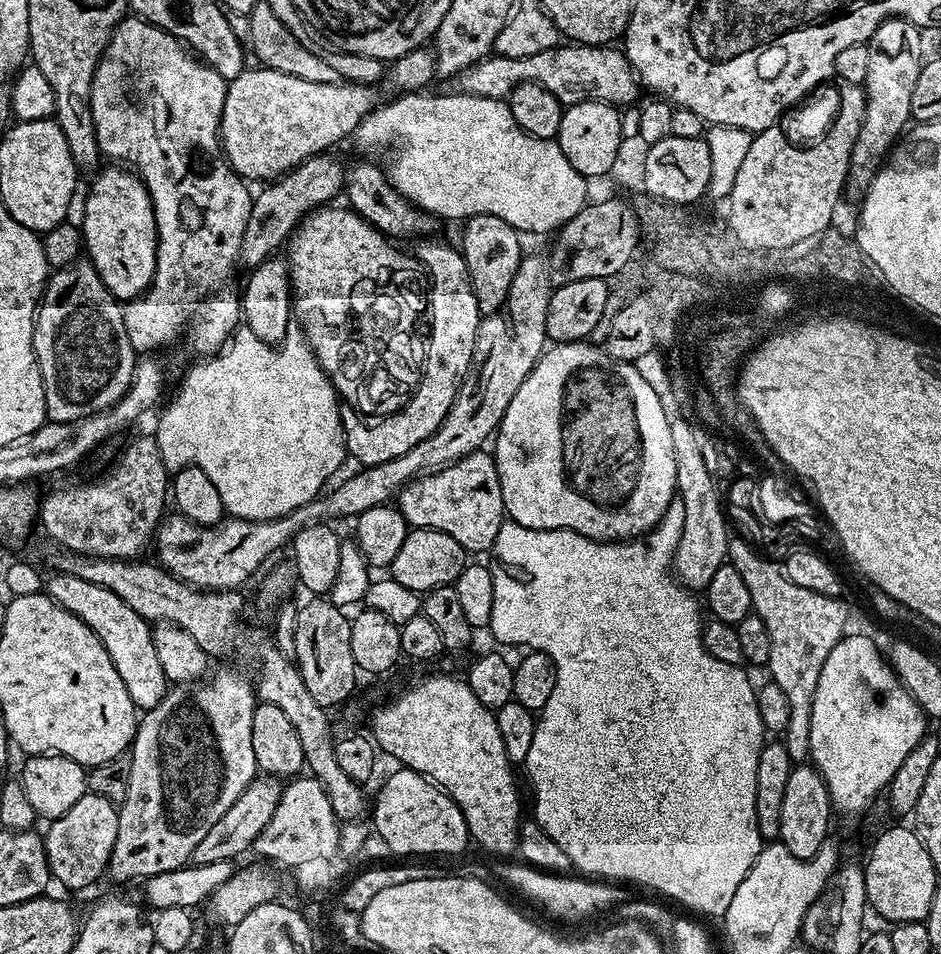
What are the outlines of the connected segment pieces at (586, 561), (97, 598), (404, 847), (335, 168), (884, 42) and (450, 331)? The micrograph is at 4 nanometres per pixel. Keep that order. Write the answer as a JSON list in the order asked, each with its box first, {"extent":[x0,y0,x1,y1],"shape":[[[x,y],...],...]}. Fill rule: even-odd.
[{"extent":[490,498,766,917],"shape":[[[674,498],[670,502],[670,506],[666,510],[666,514],[661,518],[660,523],[656,527],[651,528],[648,533],[631,540],[621,540],[619,542],[605,542],[602,540],[591,540],[577,532],[571,532],[569,528],[527,528],[521,524],[506,522],[498,530],[498,538],[494,542],[494,546],[490,550],[490,556],[493,556],[496,561],[491,561],[492,577],[494,578],[494,610],[492,611],[492,622],[490,625],[490,633],[496,640],[501,640],[504,644],[525,644],[525,649],[534,652],[546,653],[554,663],[556,663],[556,681],[554,682],[554,690],[550,694],[550,699],[546,702],[546,706],[542,706],[536,716],[536,729],[534,730],[534,743],[530,745],[530,754],[526,754],[523,762],[523,767],[528,768],[528,776],[532,779],[532,788],[536,791],[536,813],[534,819],[539,824],[546,834],[550,834],[550,838],[554,838],[554,842],[558,842],[558,846],[562,846],[562,850],[566,850],[569,861],[573,865],[576,864],[581,868],[581,873],[587,874],[592,878],[607,878],[612,882],[626,882],[622,880],[633,880],[636,884],[645,884],[648,888],[653,888],[656,892],[661,892],[664,896],[669,896],[672,900],[677,900],[680,904],[685,904],[688,908],[693,908],[696,912],[701,912],[704,916],[723,917],[724,912],[730,906],[730,901],[734,899],[734,890],[738,890],[738,886],[742,882],[742,878],[746,878],[746,874],[754,866],[754,862],[758,858],[762,841],[760,839],[760,831],[758,830],[758,822],[756,821],[756,811],[754,810],[754,790],[756,789],[756,779],[758,778],[758,754],[766,743],[766,733],[763,729],[764,723],[758,714],[758,702],[756,701],[756,688],[754,684],[748,681],[748,676],[743,671],[745,670],[739,664],[718,664],[713,662],[711,654],[706,650],[704,645],[704,633],[702,631],[702,615],[700,616],[700,608],[702,612],[702,604],[695,600],[693,593],[685,588],[679,580],[676,579],[672,570],[672,559],[678,550],[678,538],[682,538],[682,530],[686,526],[686,506],[679,498]]]},{"extent":[47,574,170,709],"shape":[[[63,574],[53,577],[52,581],[47,581],[47,595],[66,610],[70,610],[70,614],[86,622],[90,630],[94,630],[106,654],[110,654],[110,662],[114,662],[114,670],[118,670],[118,678],[122,678],[122,686],[126,686],[126,694],[130,694],[137,709],[156,708],[168,692],[170,682],[158,662],[158,650],[154,650],[153,625],[134,614],[134,610],[130,610],[130,606],[126,606],[126,602],[122,602],[118,594],[102,590],[102,586],[94,586],[83,578]]]},{"extent":[370,767,470,858],"shape":[[[406,767],[399,771],[381,786],[370,812],[370,820],[372,816],[376,832],[384,839],[385,846],[400,856],[420,858],[416,856],[423,852],[460,852],[470,844],[462,810],[448,793],[419,772]]]},{"extent":[239,154,346,269],"shape":[[[332,154],[312,156],[291,172],[269,183],[255,193],[250,206],[250,218],[246,218],[246,234],[242,234],[239,263],[245,269],[257,268],[264,260],[275,257],[285,247],[286,241],[296,231],[301,220],[309,212],[327,205],[336,195],[341,195],[346,184],[346,168]]]},{"extent":[847,18,925,194],"shape":[[[893,18],[882,22],[876,33],[868,39],[870,70],[866,73],[862,85],[866,96],[866,110],[862,130],[858,130],[848,167],[847,187],[851,191],[853,188],[857,194],[868,191],[870,182],[887,161],[894,145],[905,135],[912,120],[914,82],[918,82],[918,74],[925,59],[920,36],[921,29],[909,20]]]},{"extent":[340,244,482,466],"shape":[[[420,244],[414,251],[414,256],[419,263],[421,260],[428,267],[428,276],[432,279],[432,337],[427,337],[426,340],[420,382],[416,391],[399,410],[388,416],[365,418],[351,406],[341,407],[340,421],[344,423],[346,452],[360,466],[402,458],[406,450],[414,450],[418,442],[433,436],[442,426],[446,414],[450,414],[454,398],[474,358],[474,338],[478,338],[482,313],[474,298],[463,255],[457,249],[455,252],[448,244]]]}]

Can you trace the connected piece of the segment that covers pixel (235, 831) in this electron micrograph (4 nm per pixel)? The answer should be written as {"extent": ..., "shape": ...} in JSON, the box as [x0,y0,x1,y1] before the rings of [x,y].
{"extent":[191,774,283,864],"shape":[[[269,774],[257,775],[256,779],[250,782],[250,786],[242,790],[234,806],[230,806],[230,810],[226,810],[226,814],[222,814],[222,818],[218,818],[214,826],[210,826],[206,838],[202,838],[198,846],[194,846],[191,863],[209,864],[223,860],[235,861],[236,856],[242,855],[247,848],[249,851],[255,845],[258,834],[266,830],[266,822],[274,818],[274,810],[278,810],[278,802],[283,793],[281,781],[277,777]]]}

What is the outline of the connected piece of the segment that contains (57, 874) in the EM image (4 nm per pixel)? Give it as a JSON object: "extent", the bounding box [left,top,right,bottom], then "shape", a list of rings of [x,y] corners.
{"extent":[43,792,120,888],"shape":[[[88,792],[66,814],[62,814],[57,820],[51,821],[47,825],[48,832],[43,833],[44,849],[48,859],[48,871],[51,879],[60,884],[65,884],[68,888],[88,888],[100,875],[108,872],[108,859],[114,850],[114,838],[118,834],[120,825],[120,814],[117,805],[111,804],[106,798],[98,794]]]}

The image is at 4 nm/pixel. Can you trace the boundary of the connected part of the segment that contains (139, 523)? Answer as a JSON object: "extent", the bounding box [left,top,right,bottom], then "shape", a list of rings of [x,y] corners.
{"extent":[38,435,170,560],"shape":[[[151,435],[140,436],[137,440],[132,440],[124,448],[124,453],[120,456],[120,461],[112,468],[112,473],[109,476],[104,476],[101,480],[96,480],[93,484],[88,484],[85,488],[64,488],[61,492],[52,492],[48,497],[43,497],[43,500],[38,506],[38,520],[44,524],[44,532],[48,536],[53,536],[57,540],[59,547],[65,552],[76,552],[79,556],[97,556],[98,558],[114,558],[115,560],[134,560],[143,557],[143,552],[149,551],[150,545],[153,543],[154,537],[160,527],[160,521],[165,519],[166,511],[164,512],[164,503],[170,500],[170,473],[168,468],[162,462],[160,451],[156,445],[155,439]]]}

